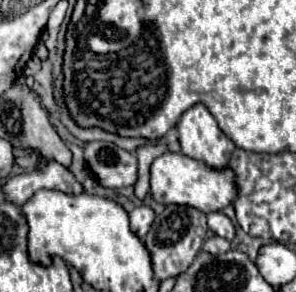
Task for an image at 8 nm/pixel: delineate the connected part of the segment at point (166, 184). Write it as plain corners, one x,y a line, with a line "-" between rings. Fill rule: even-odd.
163,153
151,163
151,195
161,205
189,205
203,213
221,211
223,207
231,205
237,189
235,189
235,175
227,169
211,169
201,161
189,159
183,153

